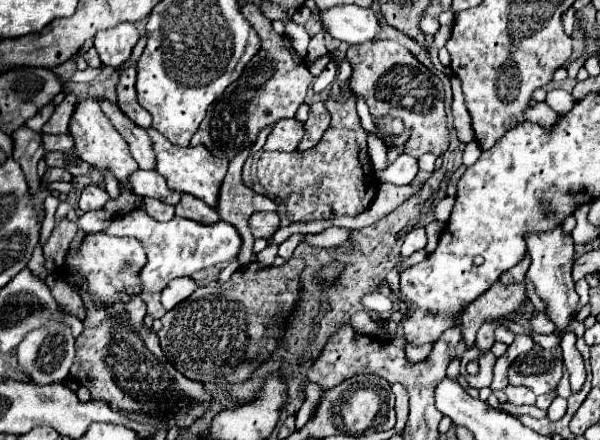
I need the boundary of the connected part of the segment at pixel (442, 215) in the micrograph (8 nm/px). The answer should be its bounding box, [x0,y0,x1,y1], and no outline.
[434,196,454,222]

